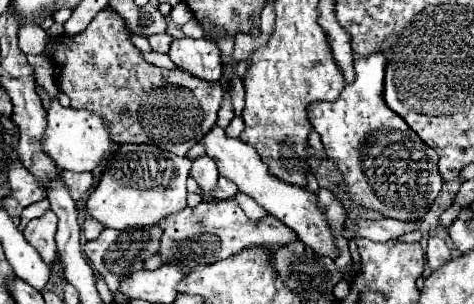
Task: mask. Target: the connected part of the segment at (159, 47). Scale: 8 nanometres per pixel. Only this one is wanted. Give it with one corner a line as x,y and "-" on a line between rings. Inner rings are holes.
167,33
151,35
151,37
149,37
149,45
151,45
151,49
153,49
153,51
159,51
159,53
167,53
171,41
173,41
173,37
167,35

